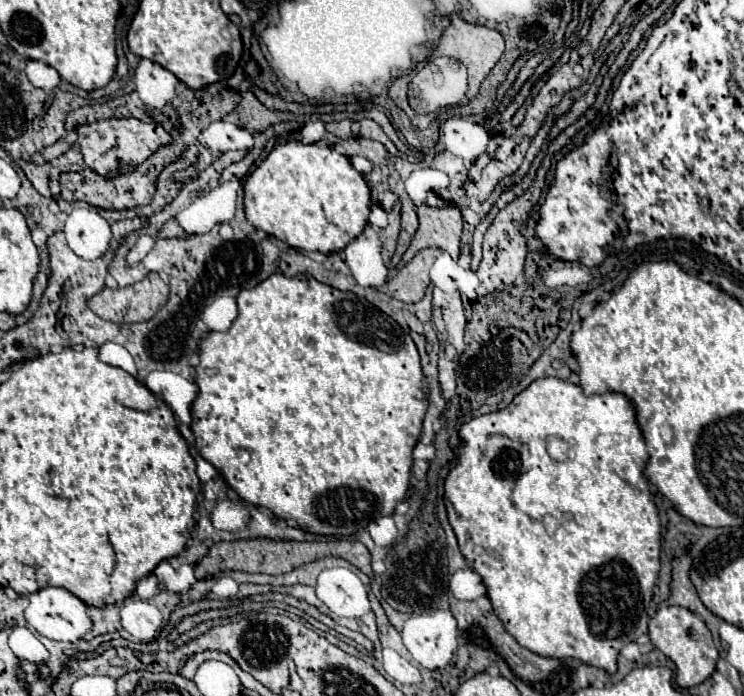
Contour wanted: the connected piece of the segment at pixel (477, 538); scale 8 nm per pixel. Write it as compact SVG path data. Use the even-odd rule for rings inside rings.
M542 378L542 380L534 380L526 390L522 390L506 408L498 410L498 412L488 412L488 414L482 414L478 418L472 418L470 422L466 422L462 428L460 428L460 454L458 454L458 464L450 470L448 478L446 478L446 492L444 492L444 504L446 504L446 514L448 514L448 522L458 538L458 548L464 556L464 560L468 562L468 566L482 578L486 590L488 590L488 598L492 602L492 608L496 612L496 616L500 618L500 622L504 624L506 632L524 648L536 652L538 656L546 656L546 658L574 658L574 660L580 660L588 666L594 666L594 668L600 668L608 674L614 674L616 672L616 658L620 654L620 650L628 644L628 642L636 642L642 634L646 634L648 630L648 606L650 606L650 600L652 600L652 588L656 584L656 578L658 578L658 570L660 570L660 518L658 518L658 512L656 512L656 506L652 502L652 496L650 496L650 486L642 474L644 470L644 464L648 460L648 452L646 452L646 444L644 444L644 438L636 426L636 418L634 418L634 408L632 404L628 402L626 396L622 394L614 394L614 392L606 392L606 394L594 394L594 396L586 396L582 392L580 386L576 384L570 384L570 382L564 382L564 380L558 380L558 378ZM546 520L552 520L556 526L554 530L548 530L546 526Z

